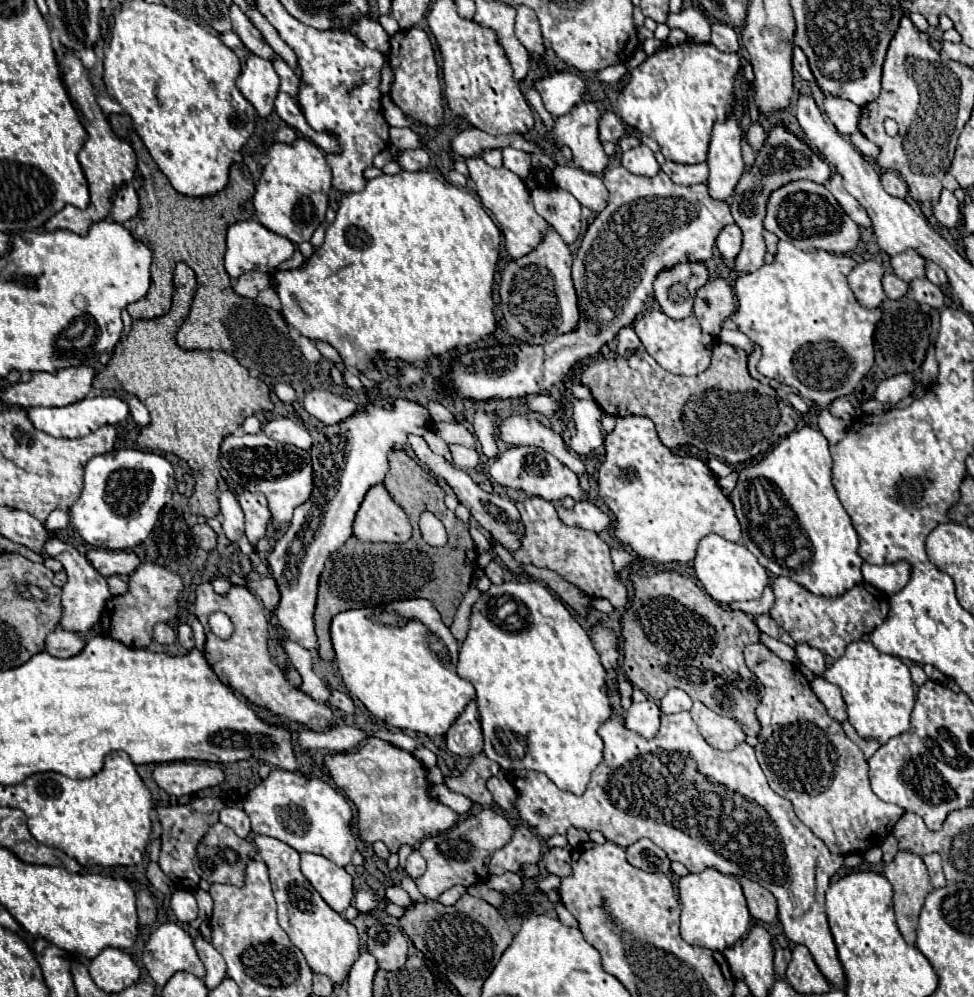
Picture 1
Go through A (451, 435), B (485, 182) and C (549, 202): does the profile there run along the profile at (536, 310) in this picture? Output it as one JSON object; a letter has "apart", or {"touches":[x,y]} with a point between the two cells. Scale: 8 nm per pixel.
{"A":"apart","B":{"touches":[532,249]},"C":{"touches":[558,233]}}

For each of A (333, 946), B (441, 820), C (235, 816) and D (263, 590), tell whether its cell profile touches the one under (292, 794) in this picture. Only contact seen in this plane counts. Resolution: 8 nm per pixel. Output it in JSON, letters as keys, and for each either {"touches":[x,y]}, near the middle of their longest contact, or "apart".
{"A":{"touches":[278,839]},"B":{"touches":[338,789]},"C":{"touches":[249,821]},"D":"apart"}

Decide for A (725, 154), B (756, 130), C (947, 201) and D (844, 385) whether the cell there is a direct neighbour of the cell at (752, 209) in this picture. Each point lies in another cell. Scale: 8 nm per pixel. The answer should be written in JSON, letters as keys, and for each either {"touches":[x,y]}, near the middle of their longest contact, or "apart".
{"A":{"touches":[736,185]},"B":{"touches":[761,144]},"C":"apart","D":{"touches":[752,271]}}

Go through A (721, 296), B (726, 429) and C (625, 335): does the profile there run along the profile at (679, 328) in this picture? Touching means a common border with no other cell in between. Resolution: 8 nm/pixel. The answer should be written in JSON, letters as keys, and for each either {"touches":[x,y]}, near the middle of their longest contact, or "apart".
{"A":{"touches":[701,327]},"B":{"touches":[676,373]},"C":{"touches":[637,335]}}

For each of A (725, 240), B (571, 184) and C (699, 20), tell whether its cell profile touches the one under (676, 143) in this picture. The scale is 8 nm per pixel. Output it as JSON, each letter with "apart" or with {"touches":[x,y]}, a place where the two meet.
{"A":"apart","B":"apart","C":{"touches":[697,42]}}

